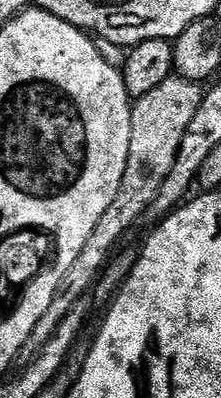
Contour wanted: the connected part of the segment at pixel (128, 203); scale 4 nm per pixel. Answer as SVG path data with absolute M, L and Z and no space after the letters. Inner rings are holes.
M173 74L161 82L161 86L149 90L149 94L138 97L132 103L129 162L125 166L125 178L121 178L121 190L117 190L117 198L113 198L109 210L105 210L97 226L93 226L93 234L89 234L89 242L85 242L81 255L74 260L73 266L69 266L69 270L65 270L65 278L61 278L61 286L57 286L57 294L53 294L53 303L49 305L49 310L45 310L45 314L41 314L41 322L33 326L33 334L29 334L18 354L20 361L30 360L50 342L61 318L65 318L65 314L69 314L69 310L73 310L73 306L84 299L83 291L90 284L92 287L99 278L119 238L127 228L150 213L151 204L161 190L161 182L169 178L169 170L173 170L173 162L177 162L177 150L181 150L185 130L189 130L189 122L193 122L193 114L197 114L197 106L201 106L204 91L202 83Z

